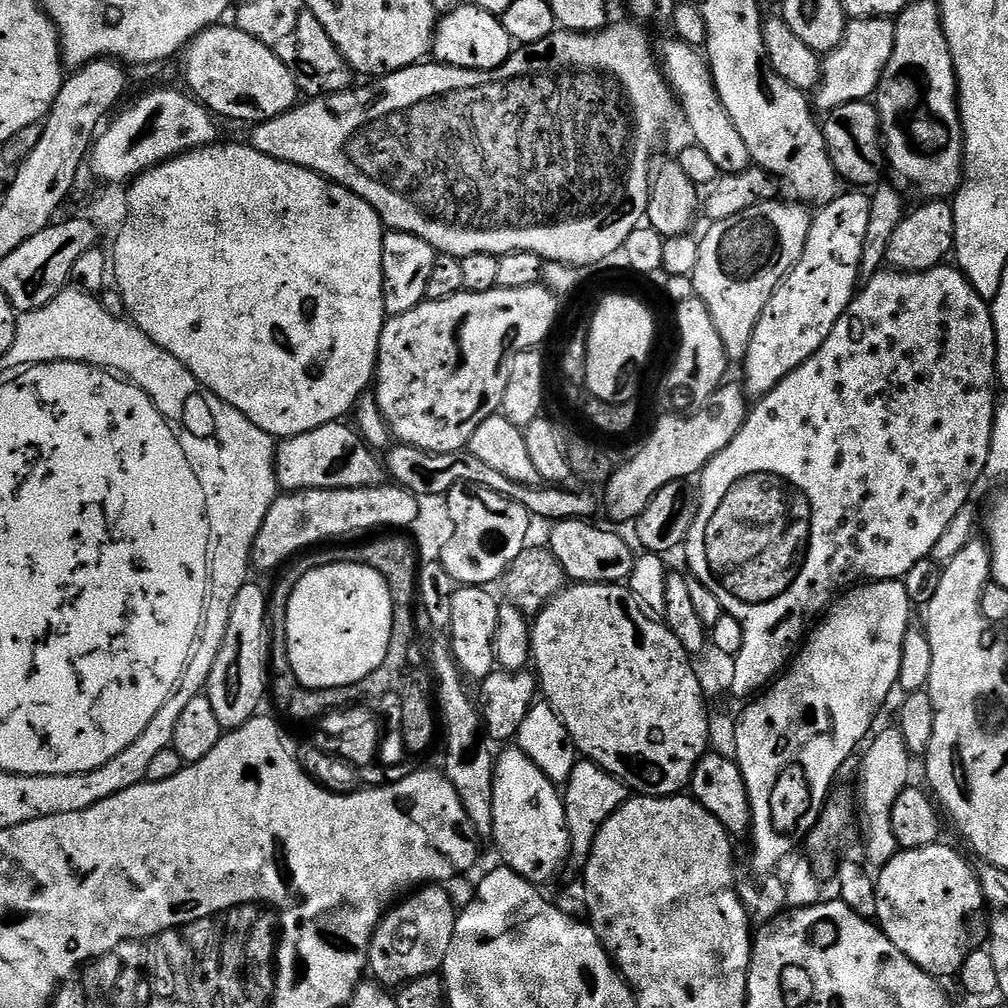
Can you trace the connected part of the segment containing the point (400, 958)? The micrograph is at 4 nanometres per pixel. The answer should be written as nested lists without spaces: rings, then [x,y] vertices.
[[[424,886],[411,893],[388,909],[384,919],[372,935],[372,945],[368,947],[368,968],[371,975],[385,986],[403,986],[409,980],[417,980],[423,976],[439,973],[444,966],[444,959],[450,950],[450,942],[454,938],[454,926],[458,908],[452,905],[452,896],[444,886]]]

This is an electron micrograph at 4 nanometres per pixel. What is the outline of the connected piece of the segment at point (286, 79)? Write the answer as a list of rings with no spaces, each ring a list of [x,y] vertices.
[[[213,26],[205,32],[199,32],[196,39],[183,49],[187,91],[217,117],[249,120],[252,126],[270,118],[278,118],[295,108],[298,89],[283,62],[266,46],[262,46],[262,42],[250,38],[250,34],[242,29],[224,27]]]

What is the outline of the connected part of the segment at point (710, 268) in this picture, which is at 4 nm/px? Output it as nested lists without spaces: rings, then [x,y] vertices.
[[[780,198],[761,200],[740,214],[715,221],[709,227],[712,229],[699,237],[698,266],[694,266],[691,274],[692,290],[706,310],[710,310],[714,330],[718,330],[718,338],[722,338],[729,361],[743,361],[750,338],[758,326],[758,318],[762,318],[762,310],[766,310],[766,302],[770,302],[781,280],[802,258],[812,218],[813,213],[803,204],[785,202]]]

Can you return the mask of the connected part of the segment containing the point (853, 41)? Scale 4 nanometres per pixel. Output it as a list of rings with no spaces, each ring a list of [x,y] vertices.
[[[871,16],[865,20],[849,19],[844,27],[842,42],[822,60],[820,82],[814,92],[814,104],[817,109],[821,108],[821,113],[827,114],[838,106],[875,97],[886,70],[886,62],[890,62],[890,54],[894,54],[895,29],[895,23],[883,16]]]

